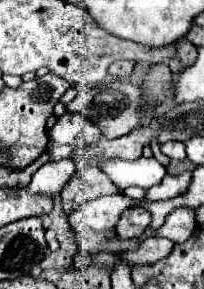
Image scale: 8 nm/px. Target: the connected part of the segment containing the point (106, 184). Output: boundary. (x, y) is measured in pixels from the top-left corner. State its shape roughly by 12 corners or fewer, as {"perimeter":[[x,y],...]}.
{"perimeter":[[102,170],[72,176],[62,190],[62,210],[112,196],[114,184]]}

